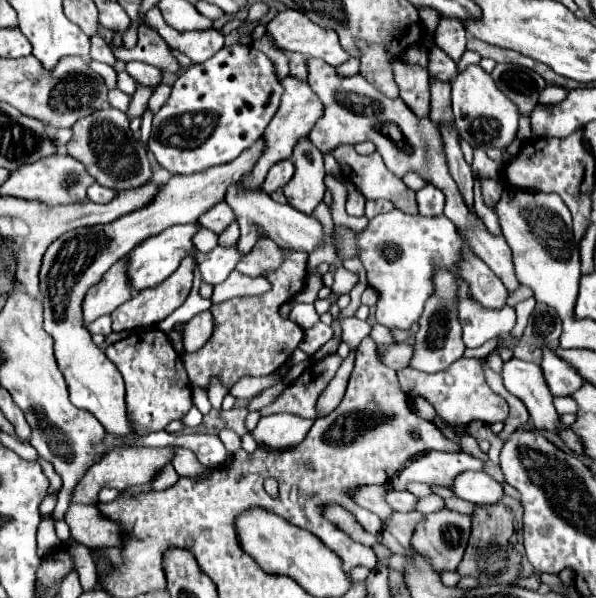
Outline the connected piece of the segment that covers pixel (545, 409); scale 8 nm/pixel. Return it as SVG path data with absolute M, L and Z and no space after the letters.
M511 358L509 362L503 362L501 376L505 388L525 404L535 428L547 428L553 432L561 428L557 422L559 414L553 408L553 396L547 390L543 372L537 364Z

